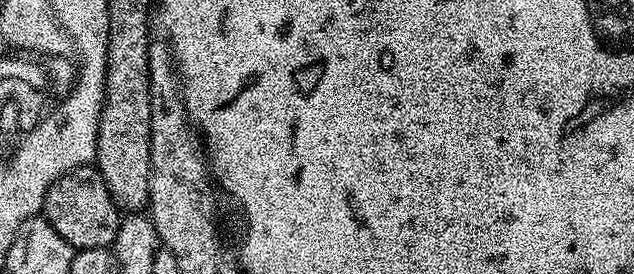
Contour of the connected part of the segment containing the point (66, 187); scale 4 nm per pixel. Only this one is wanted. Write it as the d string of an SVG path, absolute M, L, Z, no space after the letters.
M95 165L76 167L58 177L46 193L42 215L76 251L111 248L116 242L122 218L120 209L106 189L106 181L102 181L100 170Z

